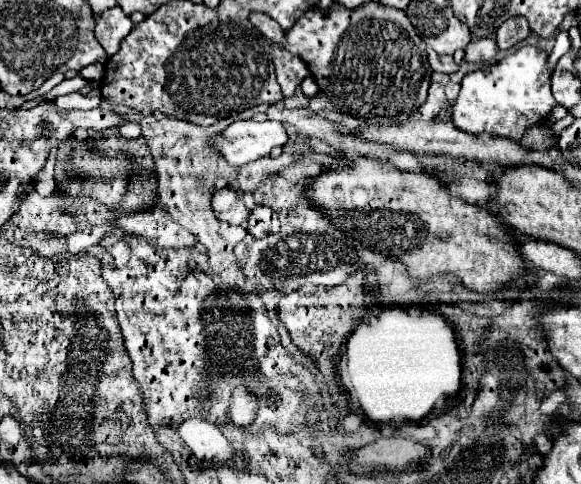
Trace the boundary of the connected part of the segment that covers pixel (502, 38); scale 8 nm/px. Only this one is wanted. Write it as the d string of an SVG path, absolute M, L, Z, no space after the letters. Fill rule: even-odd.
M510 18L506 20L498 32L496 32L496 42L498 42L498 48L500 50L508 50L508 48L514 48L516 44L520 44L522 40L526 40L530 34L530 28L528 28L528 20L526 18Z

